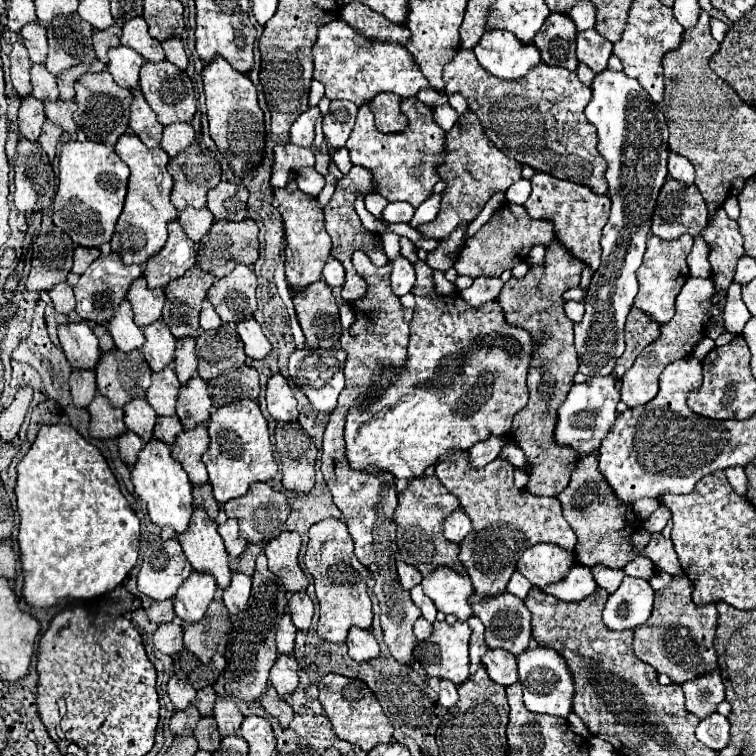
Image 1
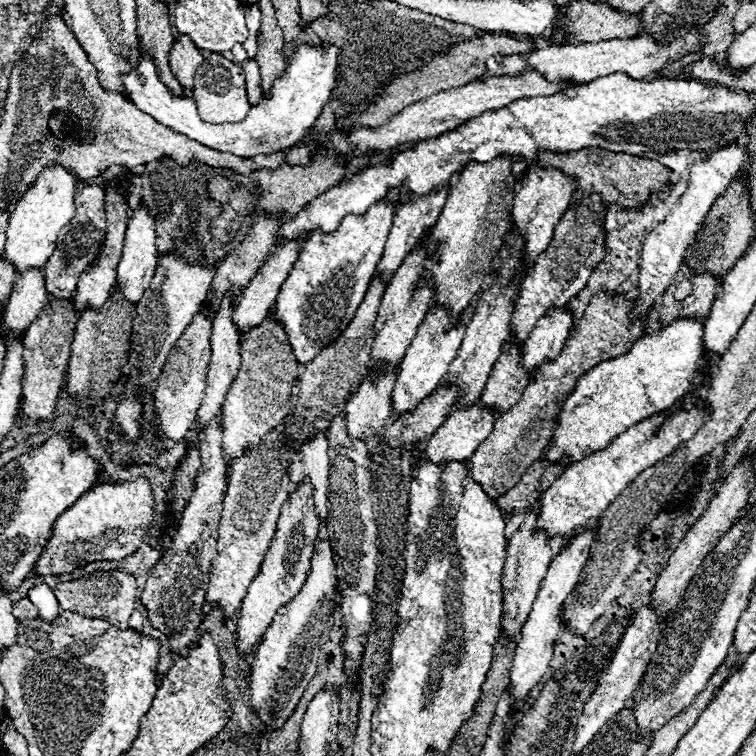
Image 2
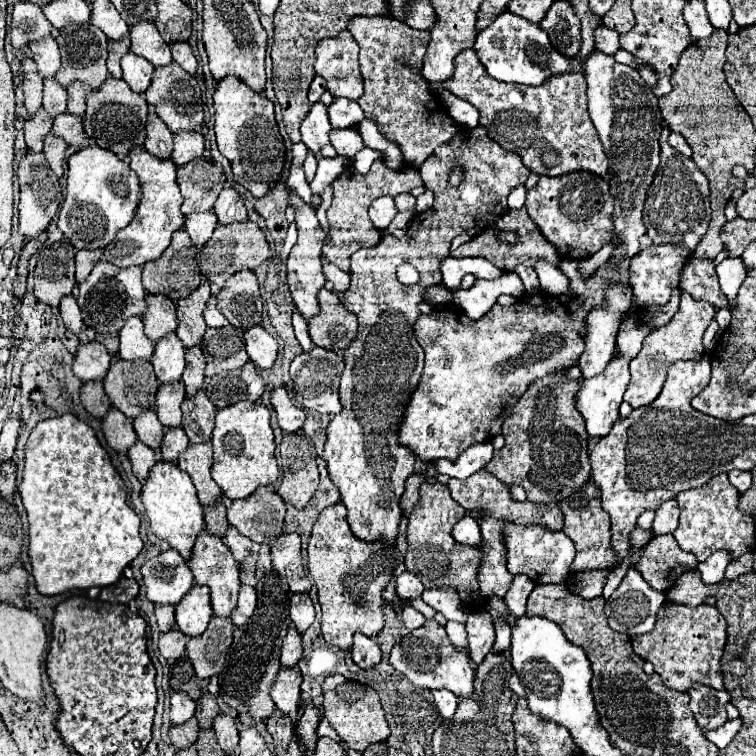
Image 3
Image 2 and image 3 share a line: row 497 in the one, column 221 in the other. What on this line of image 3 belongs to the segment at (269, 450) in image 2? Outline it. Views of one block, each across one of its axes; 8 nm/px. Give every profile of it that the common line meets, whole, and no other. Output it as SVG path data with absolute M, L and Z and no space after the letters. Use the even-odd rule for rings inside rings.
M246 220L246 222L232 222L228 226L222 226L218 224L212 238L198 250L198 266L200 266L200 272L214 284L222 286L226 284L226 280L244 270L244 268L250 268L250 270L256 270L260 268L268 258L272 256L270 252L270 244L266 242L264 238L264 232L258 228L258 224Z

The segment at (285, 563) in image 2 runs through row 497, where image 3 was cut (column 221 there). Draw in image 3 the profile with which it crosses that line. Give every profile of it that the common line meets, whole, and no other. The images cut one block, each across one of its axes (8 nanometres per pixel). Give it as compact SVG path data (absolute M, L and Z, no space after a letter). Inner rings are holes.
M240 270L220 290L218 310L236 328L248 330L260 324L262 318L262 298L258 290L258 280L252 270Z

